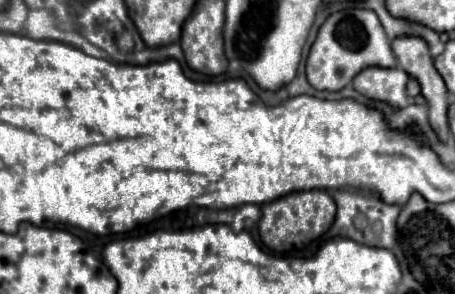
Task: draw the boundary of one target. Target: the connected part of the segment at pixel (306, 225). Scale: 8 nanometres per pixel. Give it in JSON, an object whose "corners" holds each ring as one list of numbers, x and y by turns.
{"corners":[[308,190,308,192,292,192,274,202,262,206,262,220,258,224,262,242,278,254,286,254,282,250,300,250,310,242,318,240,328,232,336,216,336,204,326,190]]}

